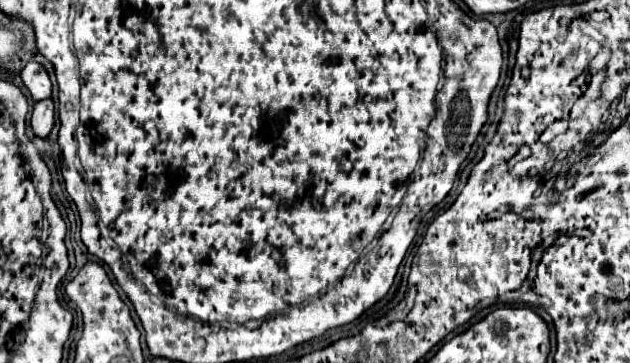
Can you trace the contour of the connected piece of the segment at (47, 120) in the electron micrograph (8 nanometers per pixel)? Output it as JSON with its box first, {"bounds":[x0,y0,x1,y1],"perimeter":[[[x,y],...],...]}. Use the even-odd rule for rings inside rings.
{"bounds":[30,99,54,137],"perimeter":[[[52,99],[38,101],[34,105],[30,123],[32,123],[32,129],[38,137],[46,137],[54,127],[54,101]]]}

